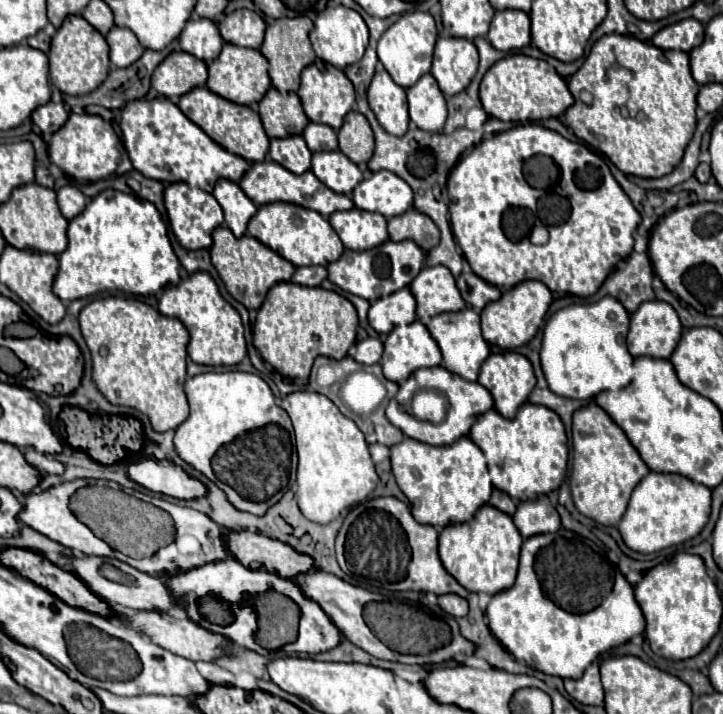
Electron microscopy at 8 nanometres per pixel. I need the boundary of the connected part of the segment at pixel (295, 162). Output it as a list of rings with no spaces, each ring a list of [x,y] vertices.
[[[291,135],[285,139],[271,139],[269,157],[297,175],[305,173],[311,167],[311,151],[305,145],[305,139],[301,135]]]

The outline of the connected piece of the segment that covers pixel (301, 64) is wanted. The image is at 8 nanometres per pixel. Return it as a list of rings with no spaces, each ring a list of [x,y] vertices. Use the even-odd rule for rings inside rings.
[[[281,17],[267,25],[265,41],[261,45],[261,53],[269,61],[269,77],[273,87],[283,93],[299,89],[299,75],[301,71],[315,61],[313,47],[309,43],[309,31],[313,29],[313,21],[309,17]]]

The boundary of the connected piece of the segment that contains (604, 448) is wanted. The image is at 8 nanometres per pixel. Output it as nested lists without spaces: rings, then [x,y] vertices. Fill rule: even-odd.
[[[597,403],[573,413],[573,469],[571,495],[575,507],[601,525],[617,525],[623,517],[631,491],[649,473],[649,467],[627,439],[625,431]]]

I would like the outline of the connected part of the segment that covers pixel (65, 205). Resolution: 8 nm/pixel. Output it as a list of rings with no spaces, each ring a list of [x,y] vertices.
[[[65,185],[57,191],[57,201],[59,201],[59,207],[61,207],[61,213],[65,219],[73,219],[77,213],[81,213],[81,209],[85,207],[87,199],[85,195],[73,187],[73,185]]]

